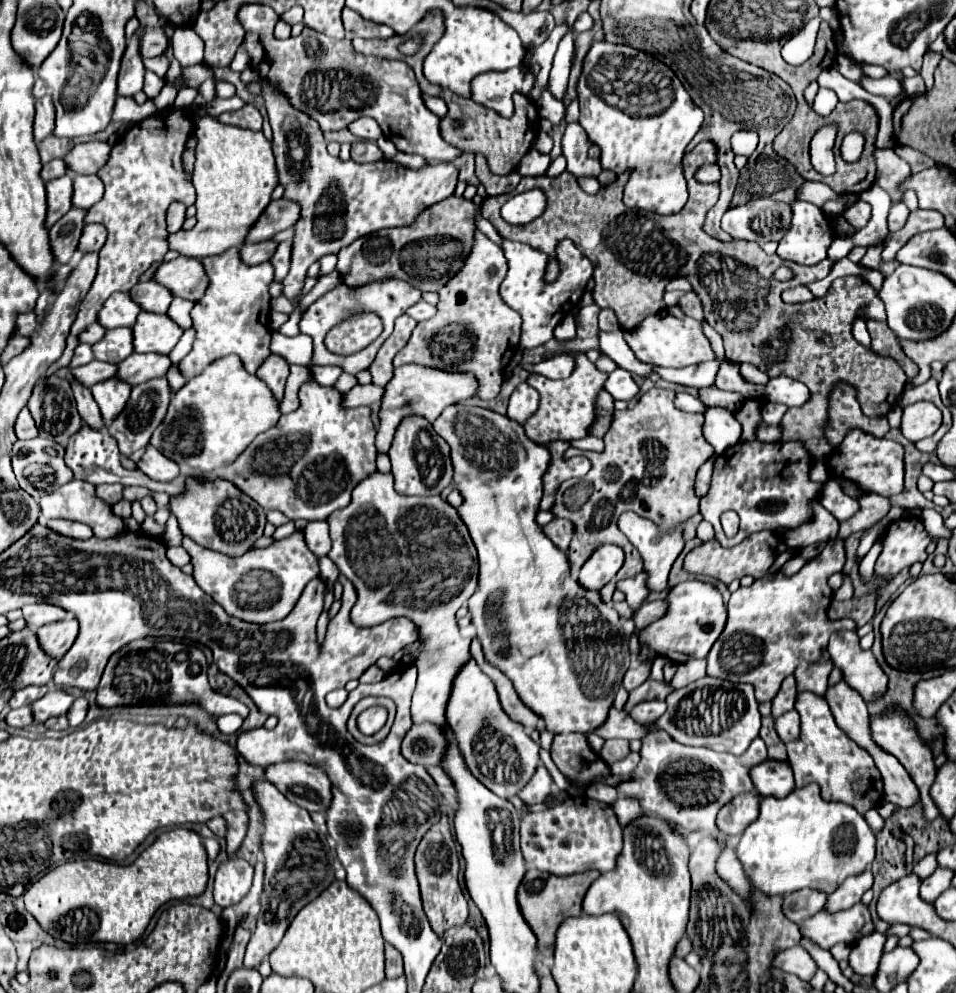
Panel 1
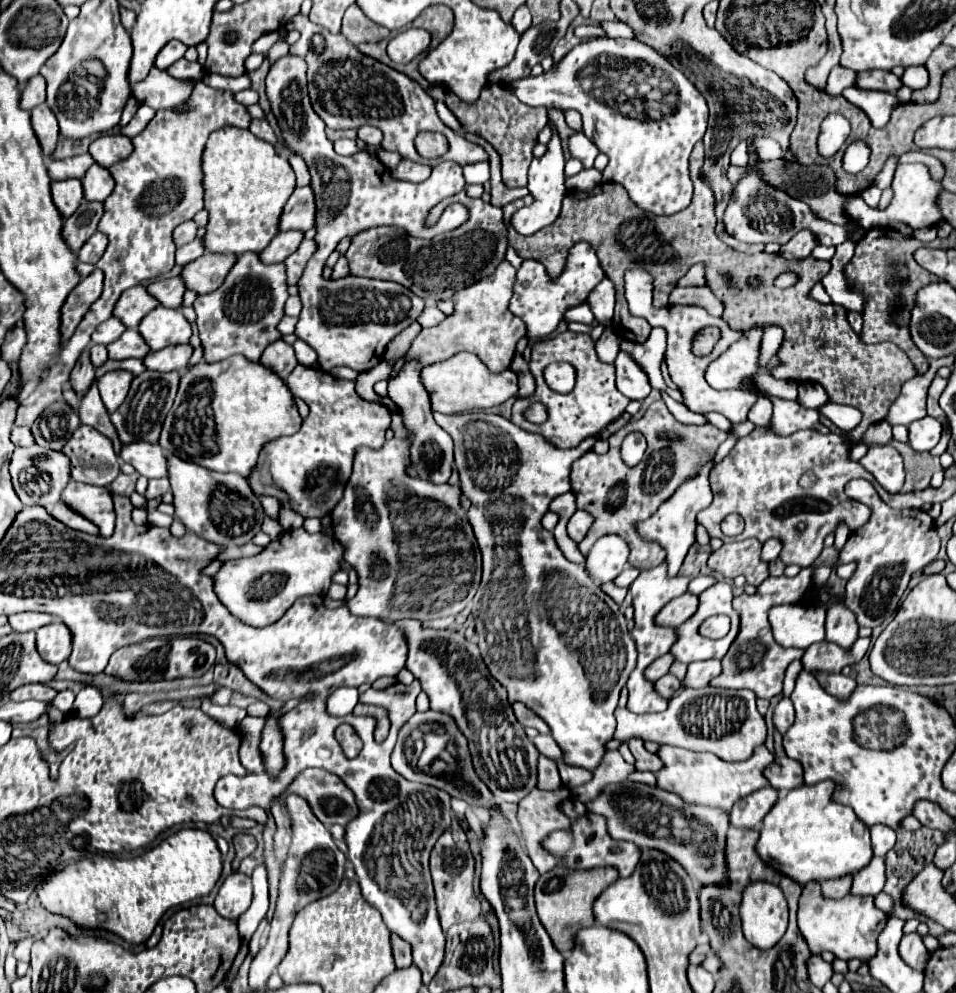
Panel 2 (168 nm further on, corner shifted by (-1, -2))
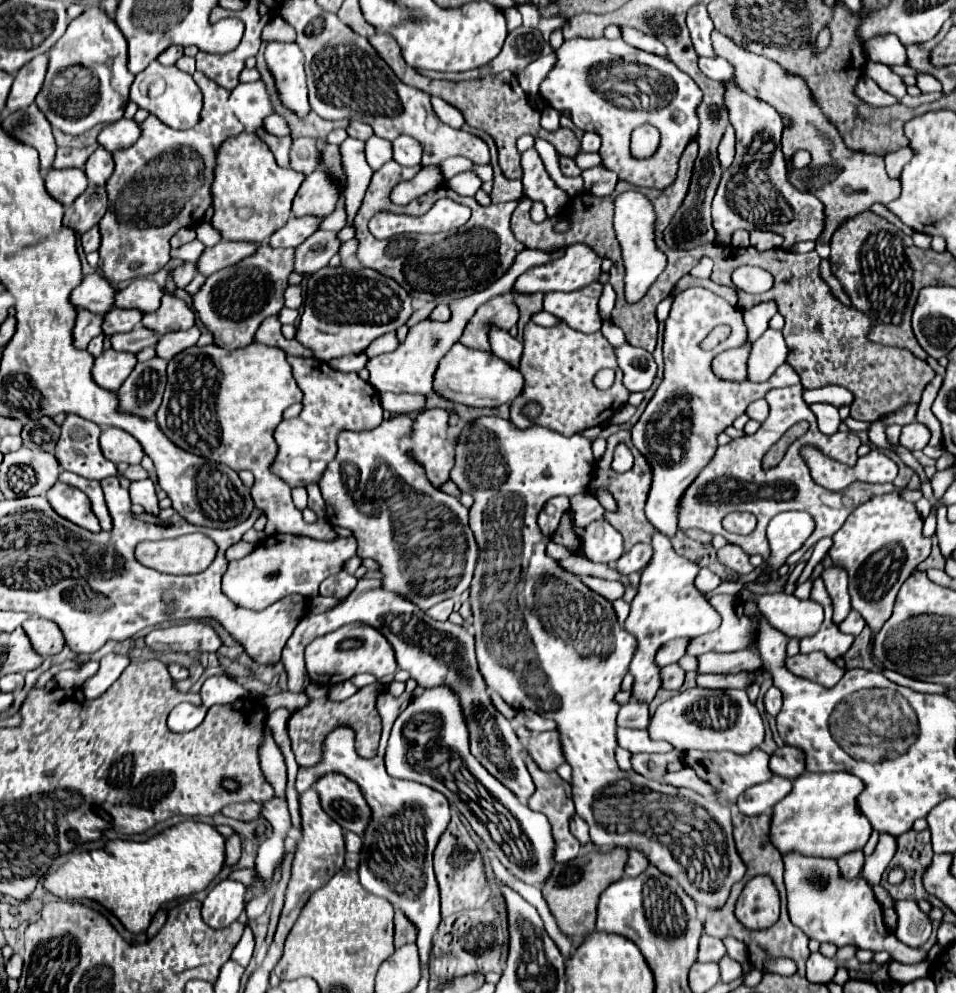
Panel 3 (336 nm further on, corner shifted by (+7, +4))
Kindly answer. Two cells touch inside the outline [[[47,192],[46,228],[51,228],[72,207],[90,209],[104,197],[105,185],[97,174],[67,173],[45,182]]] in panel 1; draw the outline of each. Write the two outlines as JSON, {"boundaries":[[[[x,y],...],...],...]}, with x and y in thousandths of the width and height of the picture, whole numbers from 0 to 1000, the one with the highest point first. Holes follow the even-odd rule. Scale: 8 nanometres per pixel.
{"boundaries":[[[[70,174],[68,177],[47,183],[49,193],[49,220],[48,230],[53,230],[66,217],[76,208],[76,176]]],[[[101,175],[76,176],[76,208],[94,210],[109,198],[110,186]]]]}

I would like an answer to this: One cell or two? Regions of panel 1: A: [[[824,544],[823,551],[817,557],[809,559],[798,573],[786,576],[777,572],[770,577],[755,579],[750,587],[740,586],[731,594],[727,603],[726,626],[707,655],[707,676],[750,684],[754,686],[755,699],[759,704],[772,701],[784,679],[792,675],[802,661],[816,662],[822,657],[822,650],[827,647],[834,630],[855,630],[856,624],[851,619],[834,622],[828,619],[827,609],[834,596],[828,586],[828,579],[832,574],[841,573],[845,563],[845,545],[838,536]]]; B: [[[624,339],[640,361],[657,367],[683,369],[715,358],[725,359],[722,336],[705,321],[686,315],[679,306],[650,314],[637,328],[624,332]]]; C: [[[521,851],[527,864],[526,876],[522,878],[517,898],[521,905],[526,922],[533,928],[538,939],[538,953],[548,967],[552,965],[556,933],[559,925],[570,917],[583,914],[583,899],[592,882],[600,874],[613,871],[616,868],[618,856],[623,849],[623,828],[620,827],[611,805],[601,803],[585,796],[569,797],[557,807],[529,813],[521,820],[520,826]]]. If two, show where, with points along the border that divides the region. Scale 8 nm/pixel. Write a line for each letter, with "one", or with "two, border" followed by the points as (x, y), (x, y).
A: one
B: two, border (704, 321), (702, 323), (702, 330), (716, 357)
C: two, border (528, 869), (538, 868), (558, 875), (590, 869), (601, 873)

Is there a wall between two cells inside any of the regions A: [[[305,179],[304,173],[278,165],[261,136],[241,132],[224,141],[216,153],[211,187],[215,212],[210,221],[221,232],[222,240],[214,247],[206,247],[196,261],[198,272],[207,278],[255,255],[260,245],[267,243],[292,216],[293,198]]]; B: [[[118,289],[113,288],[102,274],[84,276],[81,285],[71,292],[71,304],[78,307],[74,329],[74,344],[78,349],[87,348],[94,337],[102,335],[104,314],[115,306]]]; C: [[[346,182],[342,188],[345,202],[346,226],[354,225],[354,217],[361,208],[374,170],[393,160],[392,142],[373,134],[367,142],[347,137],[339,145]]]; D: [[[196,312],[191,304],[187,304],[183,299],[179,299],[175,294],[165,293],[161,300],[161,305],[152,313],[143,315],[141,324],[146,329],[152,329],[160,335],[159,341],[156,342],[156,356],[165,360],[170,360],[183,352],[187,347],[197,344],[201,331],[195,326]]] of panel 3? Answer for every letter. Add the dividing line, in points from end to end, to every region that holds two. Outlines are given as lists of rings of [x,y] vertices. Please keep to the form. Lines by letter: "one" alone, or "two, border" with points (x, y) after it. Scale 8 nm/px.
A: two, border (222, 240), (245, 240), (260, 244)
B: two, border (78, 309), (85, 307), (92, 312), (103, 315)
C: two, border (366, 142), (364, 146), (365, 159), (374, 169)
D: two, border (194, 326), (164, 332), (160, 336)

